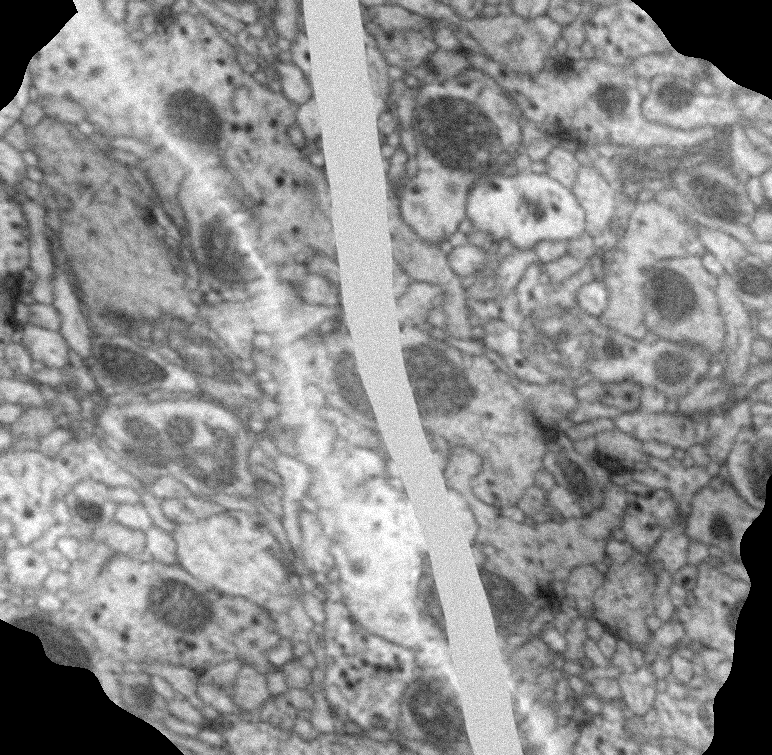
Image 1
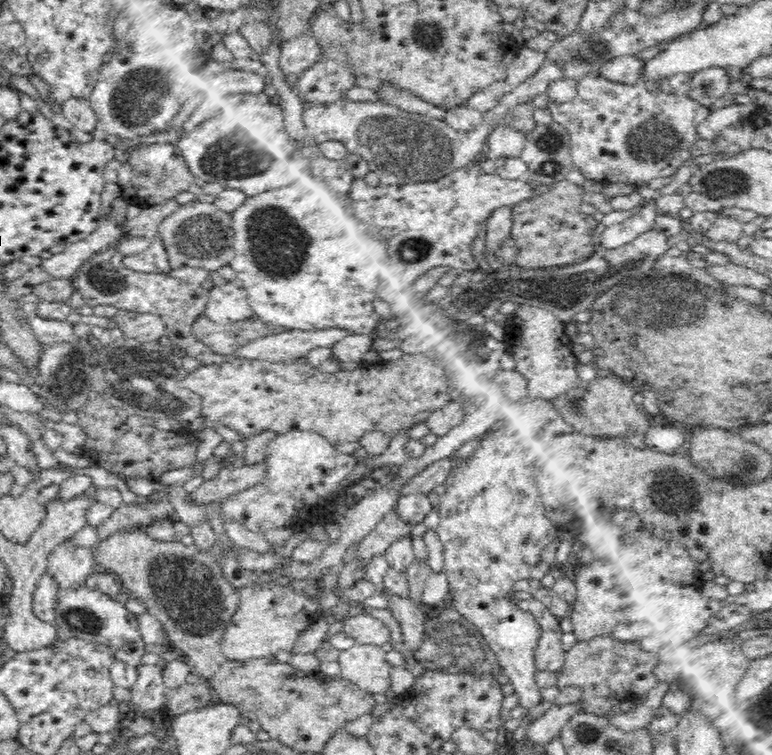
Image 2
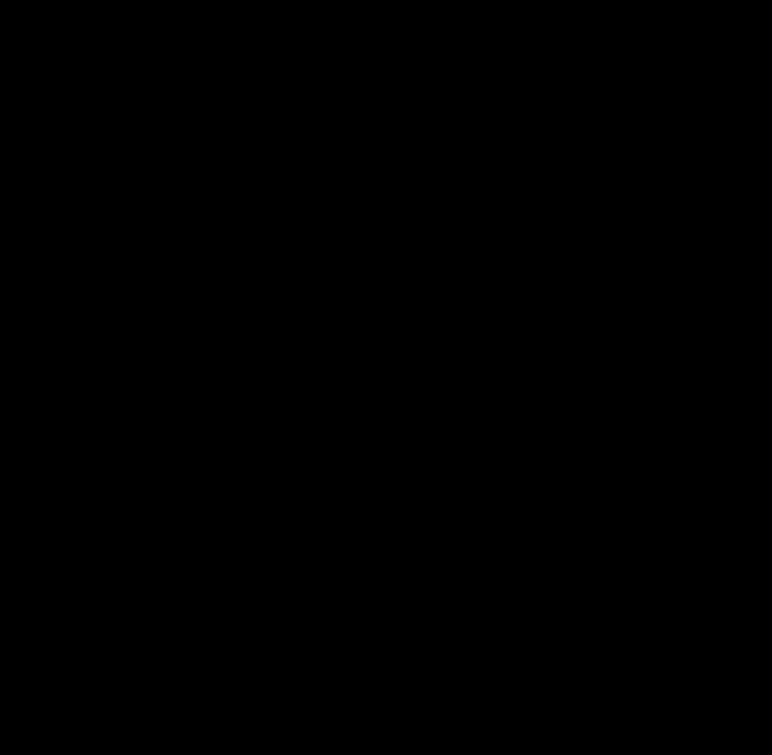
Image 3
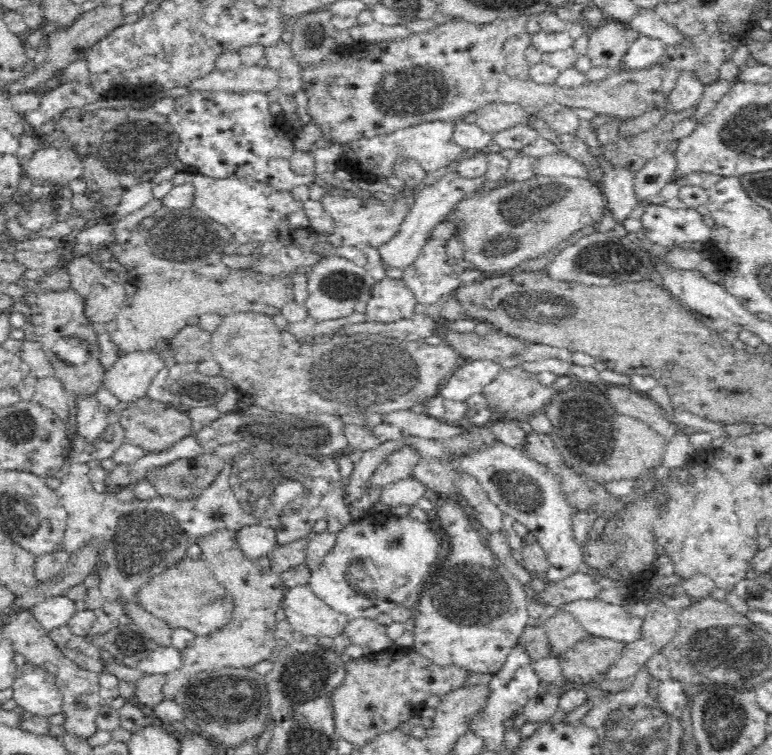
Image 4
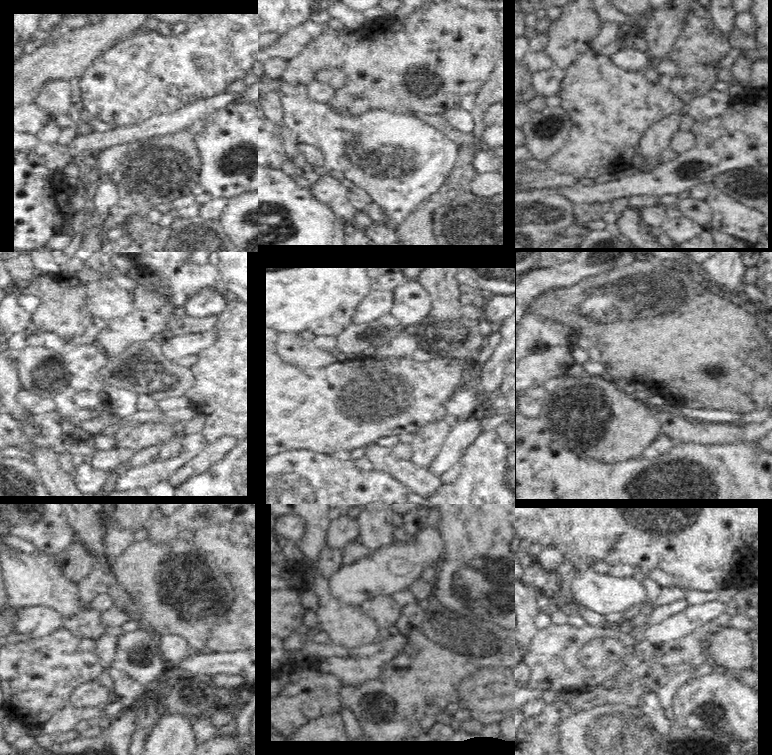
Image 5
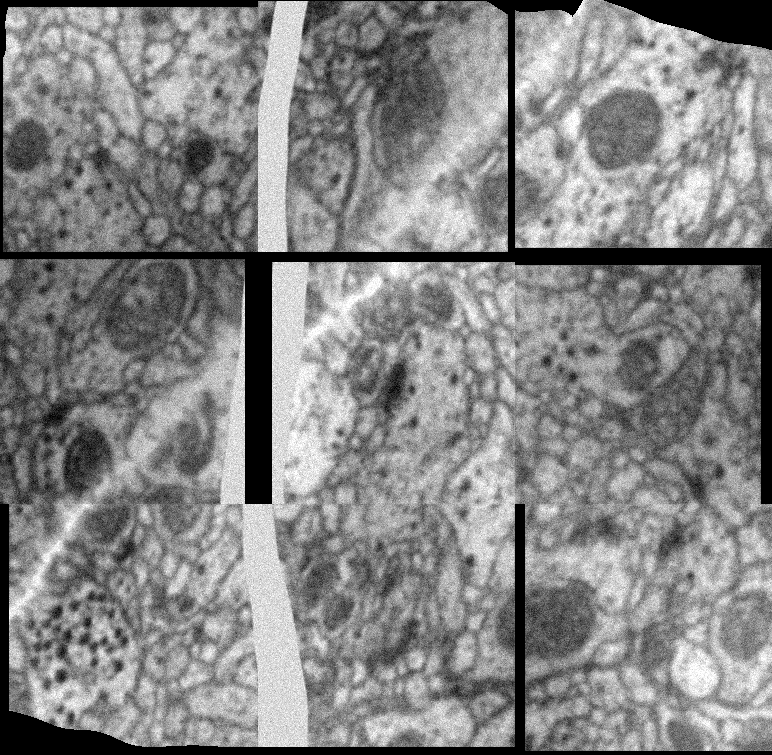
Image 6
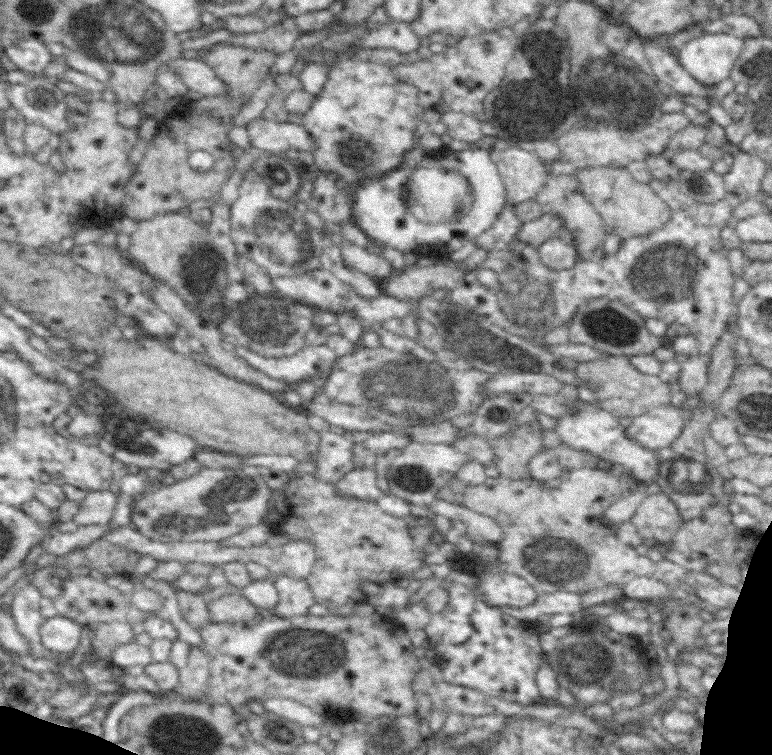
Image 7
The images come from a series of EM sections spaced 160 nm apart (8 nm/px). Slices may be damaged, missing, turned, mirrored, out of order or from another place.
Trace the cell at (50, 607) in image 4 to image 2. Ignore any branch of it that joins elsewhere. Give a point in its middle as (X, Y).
(24, 632)

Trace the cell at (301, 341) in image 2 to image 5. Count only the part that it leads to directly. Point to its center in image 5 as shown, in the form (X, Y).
(179, 347)

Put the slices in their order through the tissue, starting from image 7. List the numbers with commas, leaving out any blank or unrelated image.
7, 4, 1, 5, 6, 2

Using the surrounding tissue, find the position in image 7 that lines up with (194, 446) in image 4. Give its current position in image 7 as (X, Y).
(588, 353)

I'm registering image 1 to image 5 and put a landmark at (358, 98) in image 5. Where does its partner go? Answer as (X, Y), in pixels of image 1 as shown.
(234, 622)

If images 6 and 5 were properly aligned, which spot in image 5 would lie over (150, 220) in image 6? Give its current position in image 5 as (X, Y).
(466, 110)

